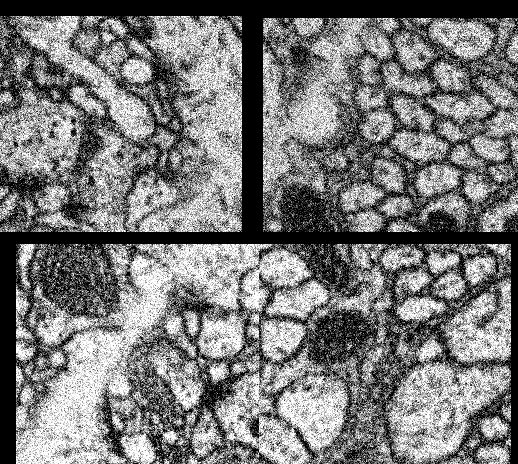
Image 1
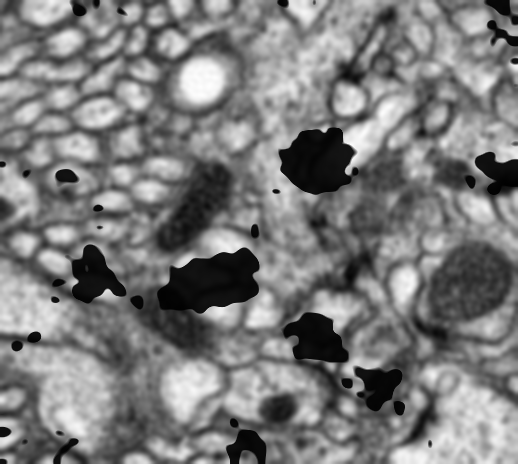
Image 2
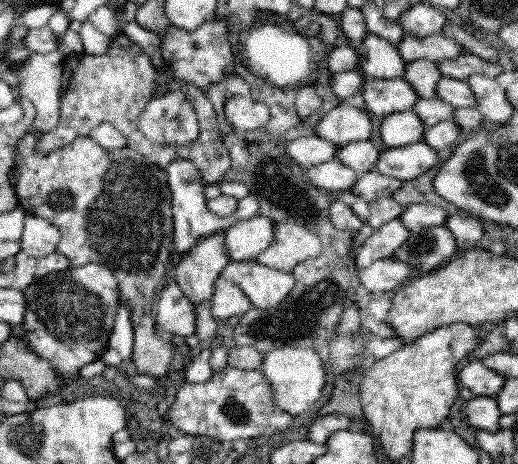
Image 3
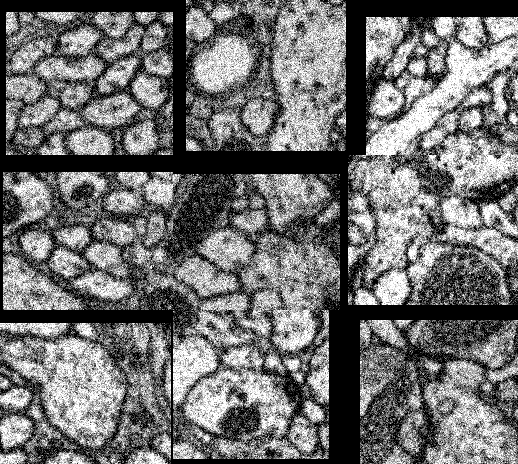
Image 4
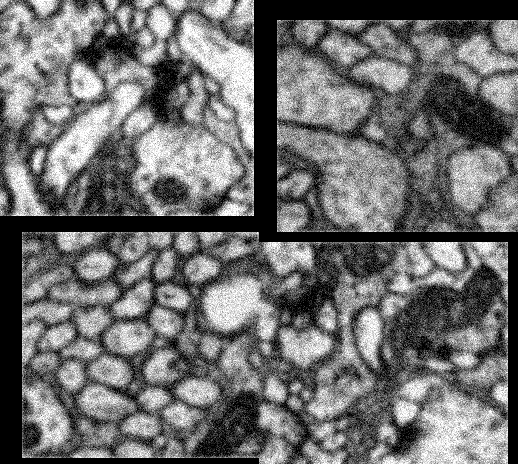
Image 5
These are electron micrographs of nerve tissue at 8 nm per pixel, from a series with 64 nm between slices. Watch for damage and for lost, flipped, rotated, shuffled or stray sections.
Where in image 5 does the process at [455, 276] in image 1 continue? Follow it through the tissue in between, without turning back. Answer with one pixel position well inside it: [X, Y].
[346, 50]

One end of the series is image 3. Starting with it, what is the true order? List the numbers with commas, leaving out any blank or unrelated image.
3, 5, 2, 4, 1

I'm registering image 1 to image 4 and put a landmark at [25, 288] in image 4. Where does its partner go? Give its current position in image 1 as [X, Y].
[484, 313]

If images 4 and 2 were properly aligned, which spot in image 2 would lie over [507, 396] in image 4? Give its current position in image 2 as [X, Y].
[507, 371]

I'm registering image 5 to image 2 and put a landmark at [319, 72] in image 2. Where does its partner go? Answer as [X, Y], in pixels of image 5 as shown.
[58, 55]

